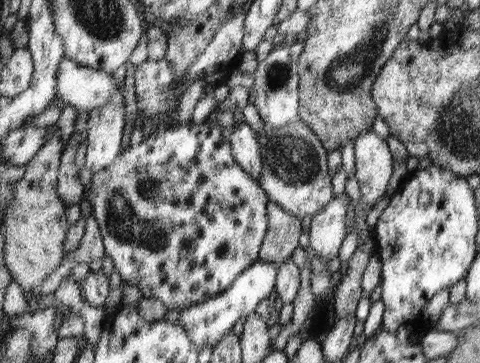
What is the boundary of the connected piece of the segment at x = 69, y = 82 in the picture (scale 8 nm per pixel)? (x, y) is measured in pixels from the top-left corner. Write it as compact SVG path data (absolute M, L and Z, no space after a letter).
M68 56L62 60L57 75L58 97L64 104L77 110L88 111L110 100L122 82L115 80L108 72L84 67L72 61Z

